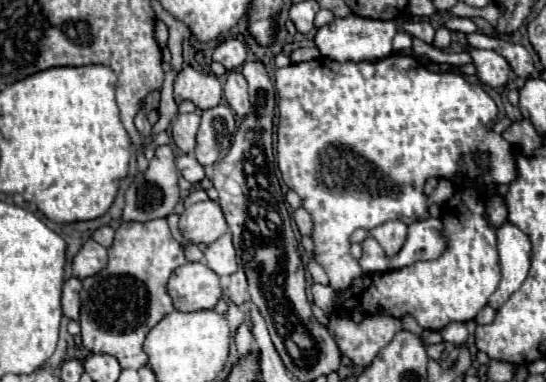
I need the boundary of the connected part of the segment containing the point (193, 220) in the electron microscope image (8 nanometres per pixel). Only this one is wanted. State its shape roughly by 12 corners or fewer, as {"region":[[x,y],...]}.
{"region":[[217,202],[185,208],[179,230],[193,244],[211,244],[227,232]]}

